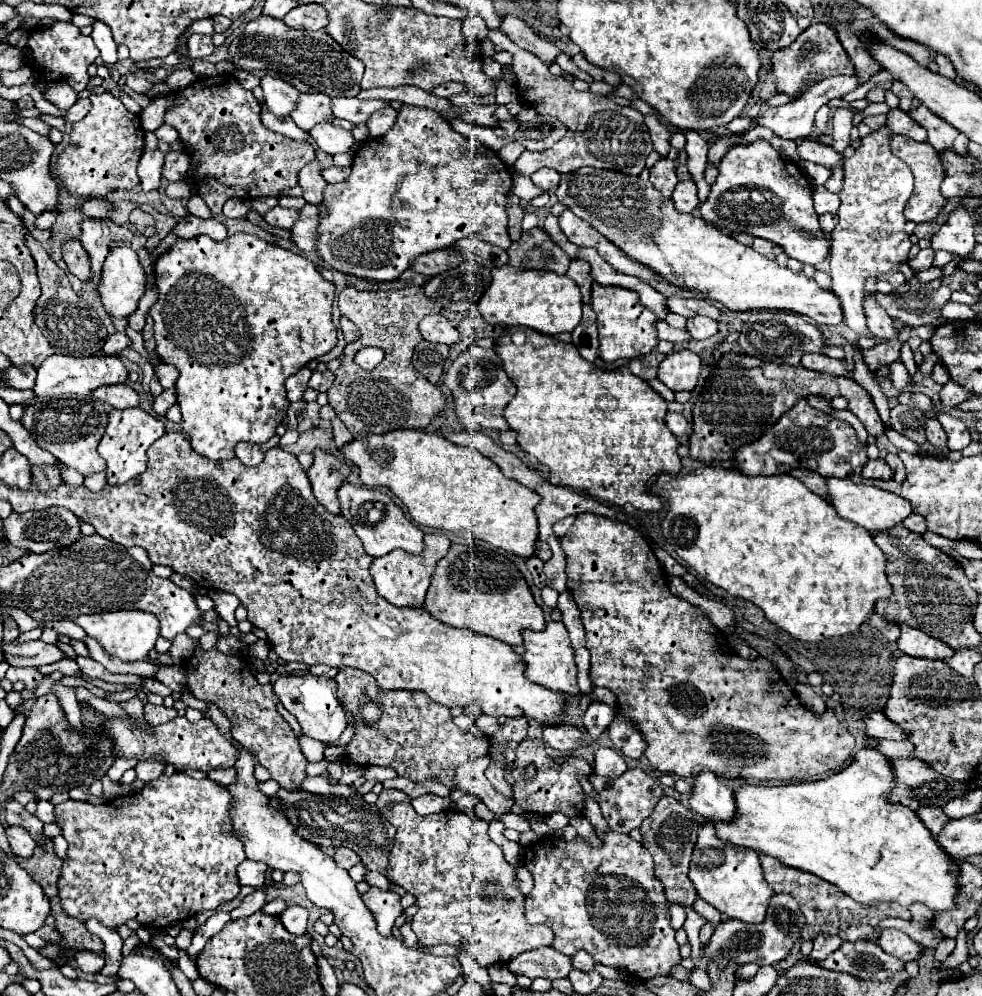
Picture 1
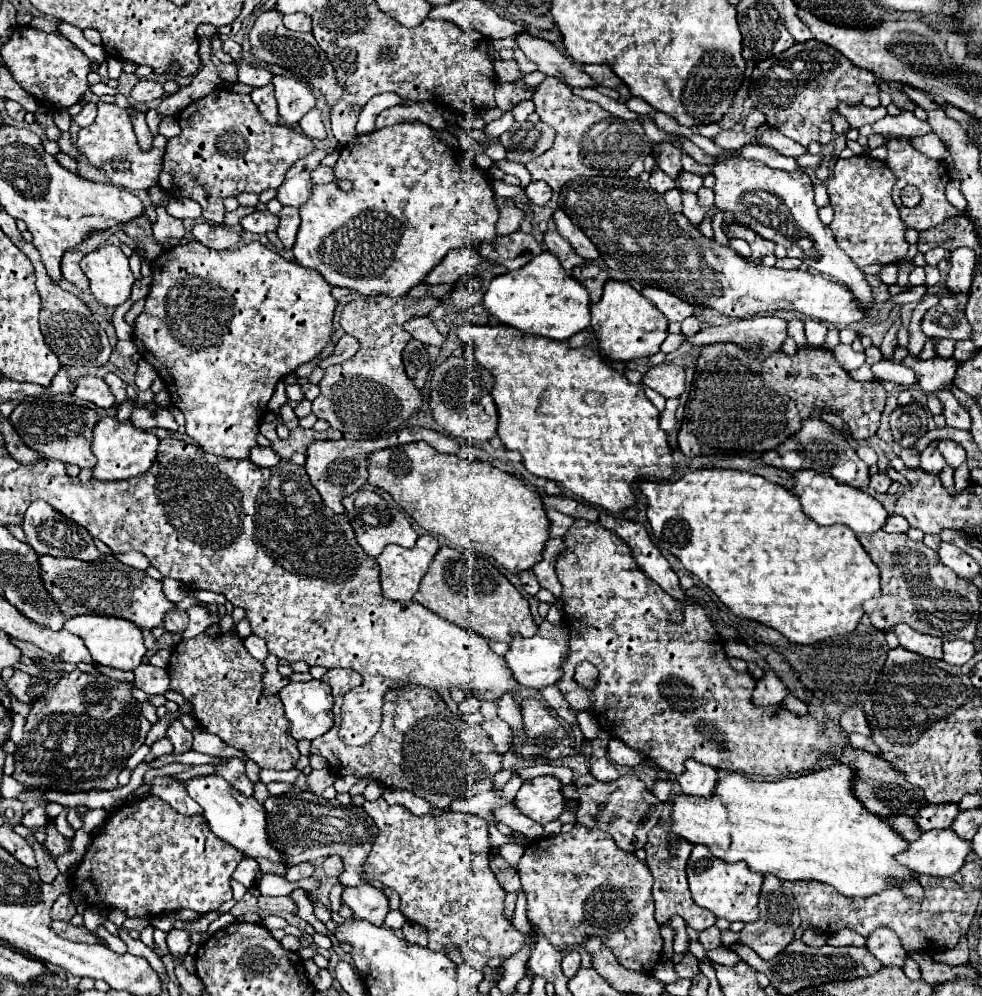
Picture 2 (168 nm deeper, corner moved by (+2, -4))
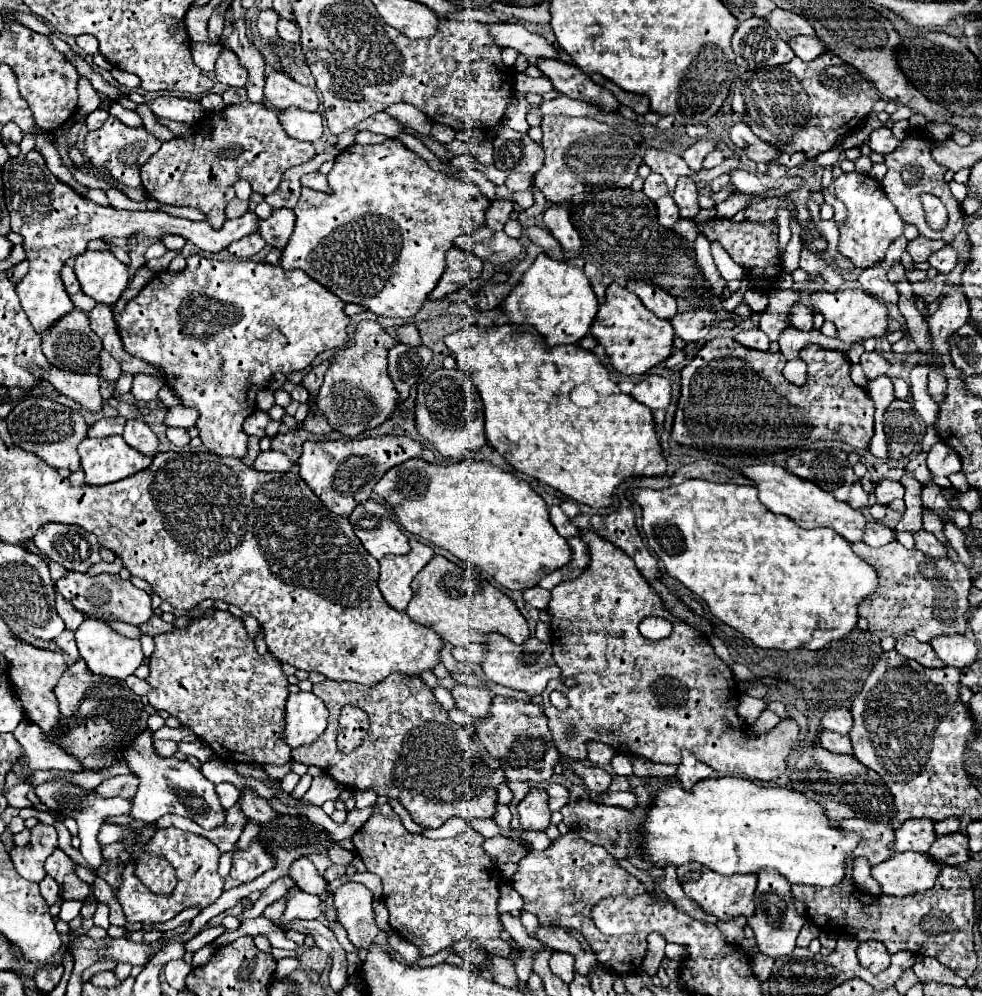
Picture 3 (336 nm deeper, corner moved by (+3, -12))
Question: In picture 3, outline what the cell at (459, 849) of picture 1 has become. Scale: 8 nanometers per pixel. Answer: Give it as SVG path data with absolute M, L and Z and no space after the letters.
M391 804L375 806L371 818L353 836L355 850L367 872L377 874L383 882L389 924L407 942L415 944L421 956L433 956L469 938L477 942L481 950L507 958L511 946L497 936L501 872L485 854L483 842L485 838L473 828L447 840L409 834Z

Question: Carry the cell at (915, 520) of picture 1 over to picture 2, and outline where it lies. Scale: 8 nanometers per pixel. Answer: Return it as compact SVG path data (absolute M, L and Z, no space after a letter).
M890 514L886 524L882 526L884 532L908 532L908 528L910 528L910 524L906 522L906 518L902 518L898 514Z

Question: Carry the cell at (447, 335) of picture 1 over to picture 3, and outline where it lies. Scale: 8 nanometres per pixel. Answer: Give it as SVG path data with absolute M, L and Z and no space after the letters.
M403 324L397 328L397 340L409 346L419 346L421 344L421 336L415 324Z

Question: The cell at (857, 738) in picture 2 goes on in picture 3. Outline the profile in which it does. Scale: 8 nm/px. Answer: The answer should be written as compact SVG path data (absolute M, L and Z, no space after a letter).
M821 730L819 734L819 742L823 748L827 748L829 752L835 754L853 754L853 744L847 736L841 736L837 732L829 732L829 730Z

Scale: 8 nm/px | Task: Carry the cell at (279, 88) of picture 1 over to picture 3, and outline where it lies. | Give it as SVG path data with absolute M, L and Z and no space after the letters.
M223 50L217 64L215 64L215 74L217 74L217 80L225 86L233 86L233 88L241 88L247 84L247 78L249 78L249 72L247 68L241 66L239 58L235 52L231 50Z

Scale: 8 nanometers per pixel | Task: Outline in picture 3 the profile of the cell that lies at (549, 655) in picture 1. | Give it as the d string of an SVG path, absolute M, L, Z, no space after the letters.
M489 634L489 640L487 640L487 658L481 662L485 674L495 682L495 684L501 684L501 686L507 686L507 688L515 688L515 690L523 690L531 696L537 696L545 690L545 686L549 684L549 680L553 678L559 678L559 668L557 664L553 662L553 656L551 656L551 642L543 642L543 640L537 640L537 636L531 636L527 642L523 644L513 644L509 638L501 636L501 634Z

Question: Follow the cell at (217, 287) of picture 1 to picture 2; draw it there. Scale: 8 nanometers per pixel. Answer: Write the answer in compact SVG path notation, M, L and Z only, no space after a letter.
M192 240L186 246L176 246L172 250L162 252L152 262L152 274L154 274L154 280L152 280L150 294L146 296L146 306L144 306L142 314L134 320L134 328L132 328L132 336L134 336L132 340L138 346L140 356L146 362L150 362L158 370L162 380L166 382L172 404L176 408L180 408L186 416L186 434L190 438L194 438L200 448L204 448L206 452L224 456L224 458L248 458L250 448L256 446L258 426L266 412L266 404L270 402L270 398L274 394L276 382L282 380L286 374L296 372L296 368L300 364L316 358L322 352L322 348L326 348L330 344L330 336L334 332L332 318L334 318L336 304L338 304L330 294L332 286L322 278L320 272L304 268L296 262L288 262L280 254L262 246L260 242L250 242L250 244L234 248L234 250L212 250L212 248L206 248L204 244L198 244L198 240Z

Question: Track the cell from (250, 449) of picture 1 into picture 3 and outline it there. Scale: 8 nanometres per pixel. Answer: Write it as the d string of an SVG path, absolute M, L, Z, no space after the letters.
M275 450L261 452L253 462L253 468L261 472L289 472L291 466L293 464L289 462L289 458L283 452L275 452Z

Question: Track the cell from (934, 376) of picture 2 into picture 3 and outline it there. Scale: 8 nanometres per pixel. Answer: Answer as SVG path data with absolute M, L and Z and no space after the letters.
M863 352L859 364L863 366L863 372L869 380L887 374L887 360L879 352Z

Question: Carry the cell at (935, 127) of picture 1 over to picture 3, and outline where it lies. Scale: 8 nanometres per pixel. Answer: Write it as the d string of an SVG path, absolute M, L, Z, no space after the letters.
M885 126L873 130L873 134L871 134L871 138L869 138L869 148L871 148L873 152L879 152L879 154L889 154L889 152L893 152L897 146L899 146L899 140L893 136L891 128L885 128Z

